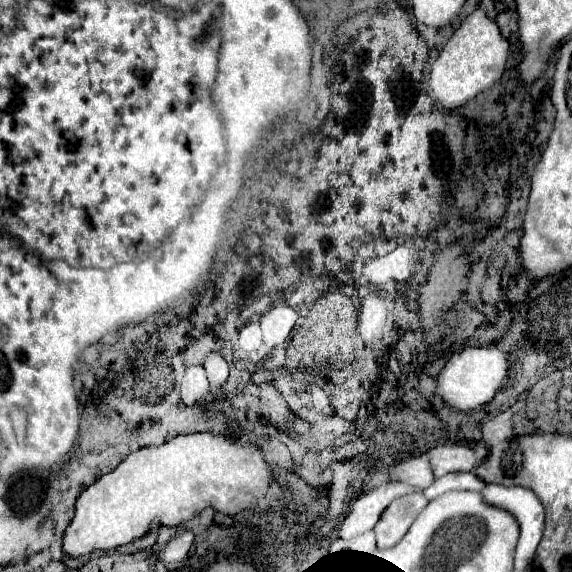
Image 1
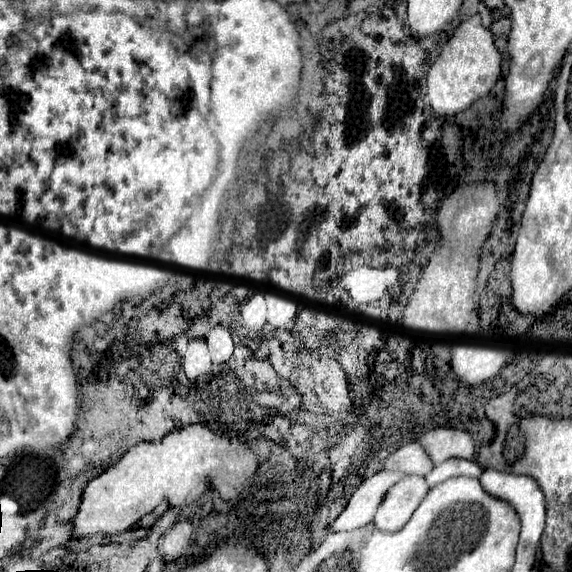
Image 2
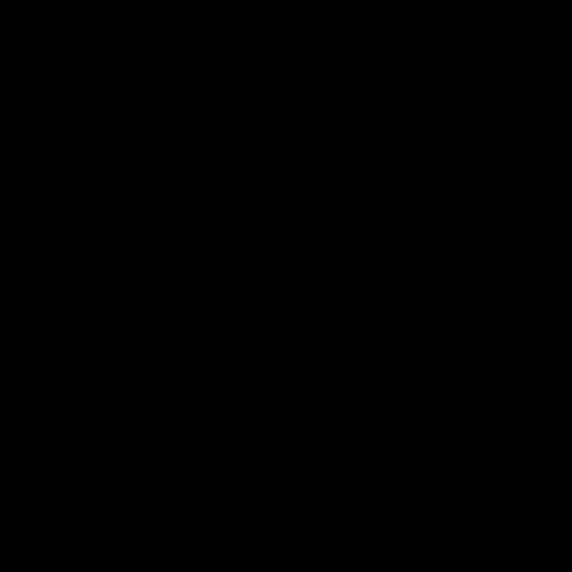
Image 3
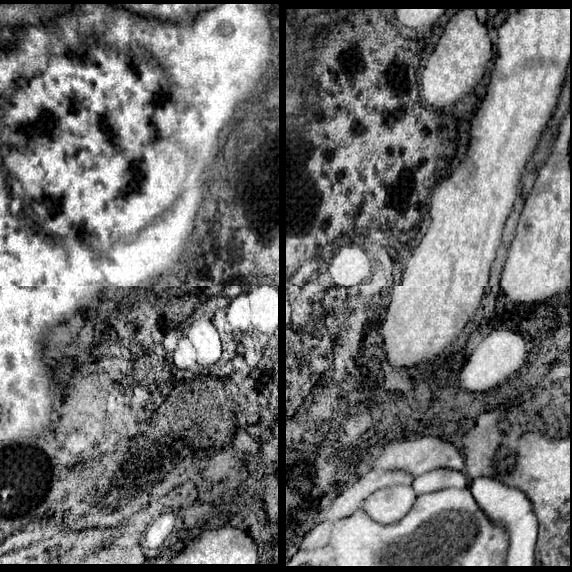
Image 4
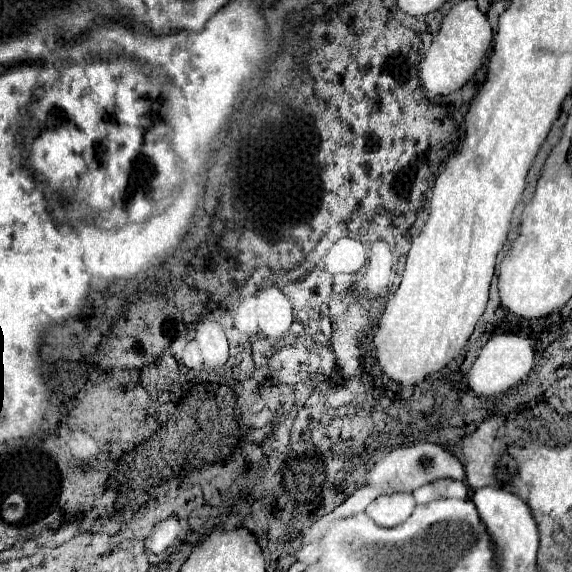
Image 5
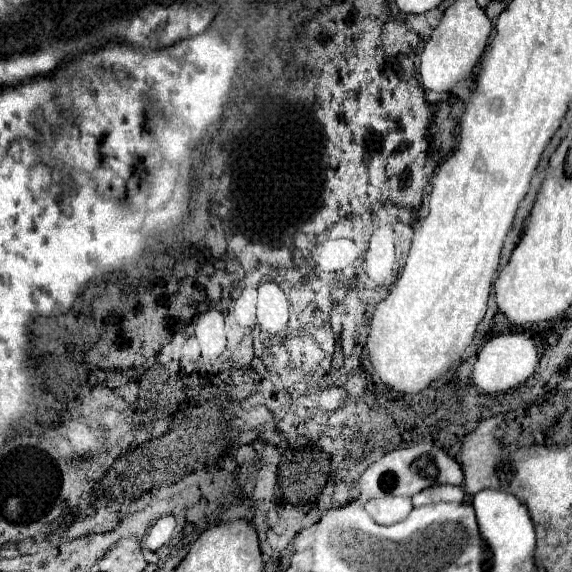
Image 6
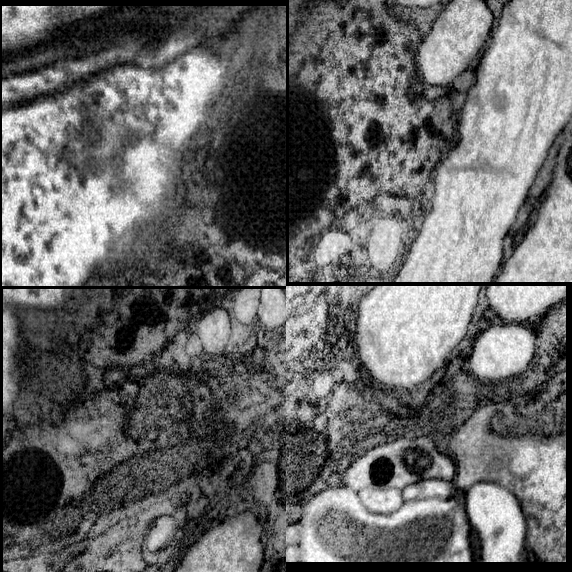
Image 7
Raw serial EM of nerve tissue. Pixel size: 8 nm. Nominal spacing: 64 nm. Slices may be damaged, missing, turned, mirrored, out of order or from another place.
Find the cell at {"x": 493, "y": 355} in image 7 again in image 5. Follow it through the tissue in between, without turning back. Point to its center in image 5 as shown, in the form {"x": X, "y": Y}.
{"x": 506, "y": 359}

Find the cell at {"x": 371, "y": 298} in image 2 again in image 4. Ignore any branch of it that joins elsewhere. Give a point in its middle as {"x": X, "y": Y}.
{"x": 351, "y": 268}

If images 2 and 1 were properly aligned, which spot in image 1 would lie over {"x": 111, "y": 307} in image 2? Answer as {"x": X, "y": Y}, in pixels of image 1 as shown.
{"x": 107, "y": 325}

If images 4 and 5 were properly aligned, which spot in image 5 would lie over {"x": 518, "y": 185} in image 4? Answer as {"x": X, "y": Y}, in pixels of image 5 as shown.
{"x": 520, "y": 177}

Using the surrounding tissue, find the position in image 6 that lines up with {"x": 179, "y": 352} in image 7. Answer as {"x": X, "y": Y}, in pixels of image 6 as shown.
{"x": 176, "y": 349}

